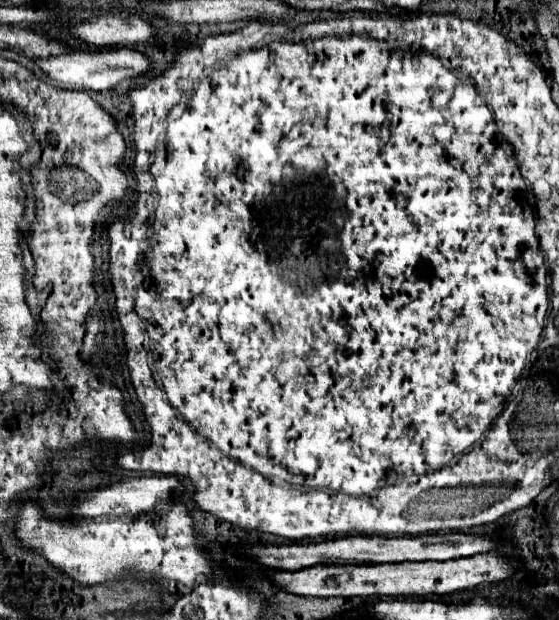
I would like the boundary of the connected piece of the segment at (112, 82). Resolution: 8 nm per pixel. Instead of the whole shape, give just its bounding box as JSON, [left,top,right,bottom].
[36,47,152,91]

